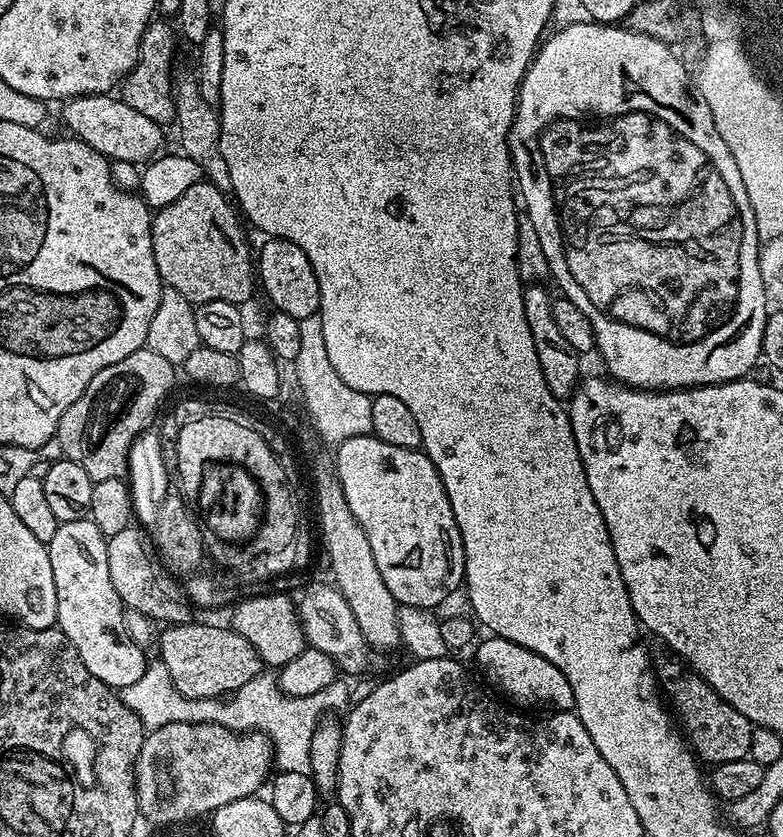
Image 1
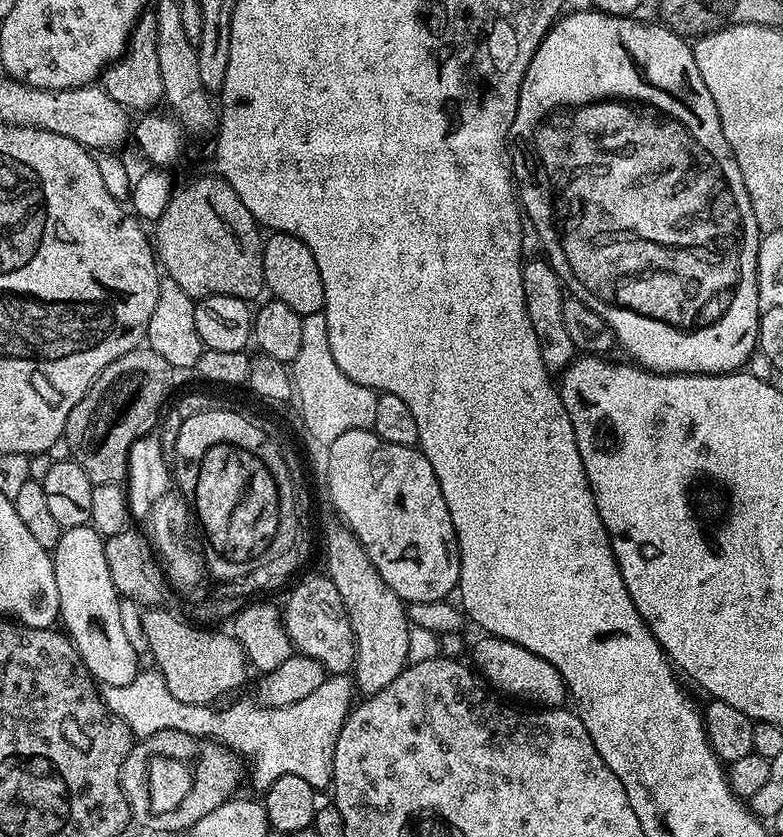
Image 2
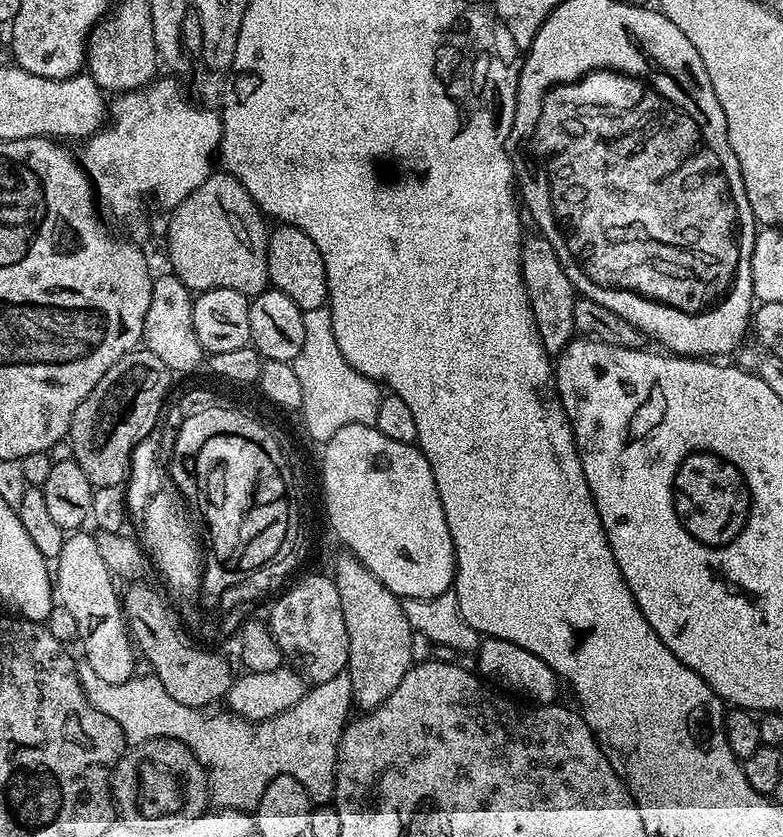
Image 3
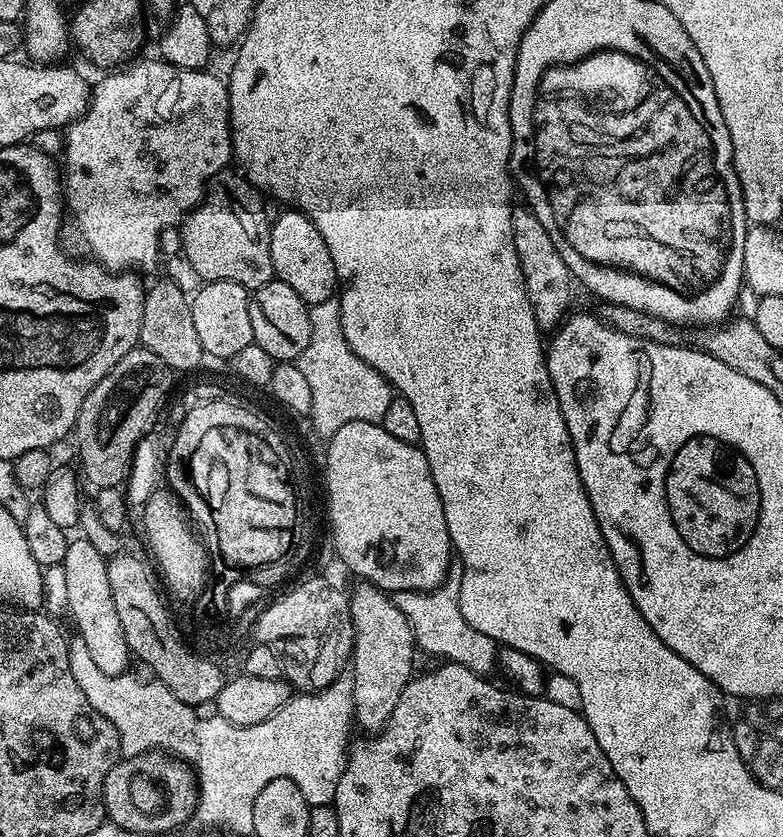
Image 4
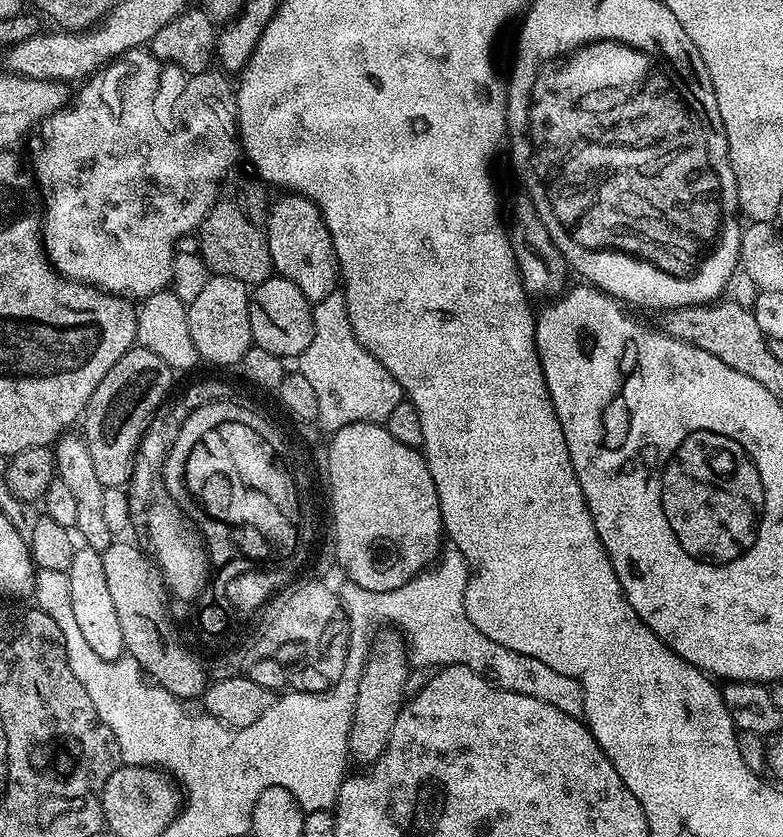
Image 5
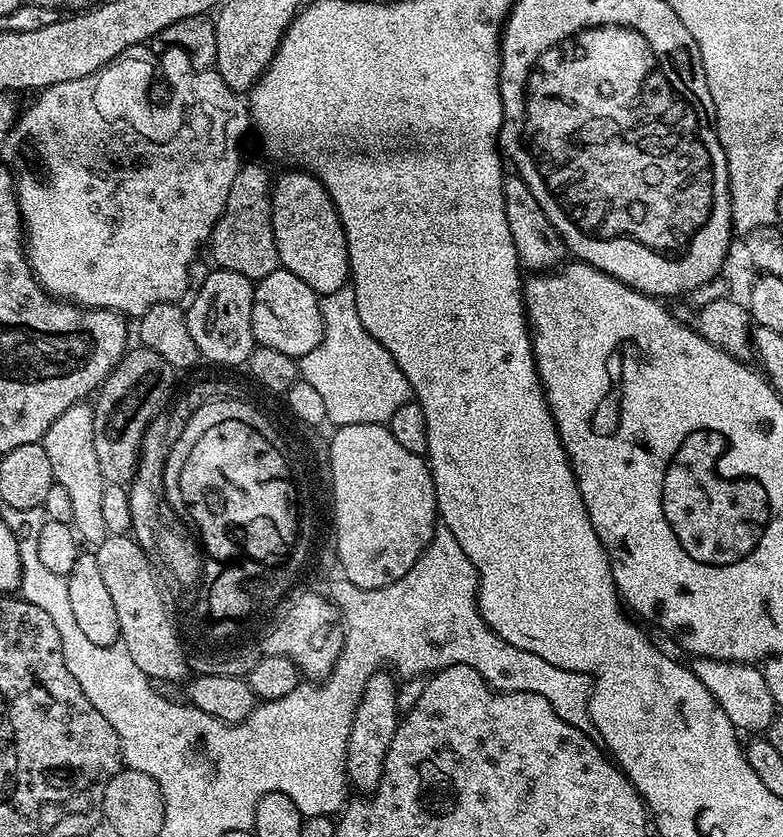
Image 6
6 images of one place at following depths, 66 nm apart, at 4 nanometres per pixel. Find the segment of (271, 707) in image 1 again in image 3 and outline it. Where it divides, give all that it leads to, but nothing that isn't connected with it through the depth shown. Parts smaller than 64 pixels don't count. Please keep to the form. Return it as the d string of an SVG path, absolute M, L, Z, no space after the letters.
M86 662L79 665L78 671L86 698L122 726L129 745L147 740L177 740L185 744L205 770L213 805L251 813L262 798L262 790L276 776L298 778L320 806L327 805L336 795L336 755L344 725L350 720L348 711L354 708L346 674L309 687L297 704L273 720L249 722L231 714L204 716L208 714L199 708L182 706L182 702L174 702L166 694L166 686L151 674L136 674L121 684L111 684L98 678Z

